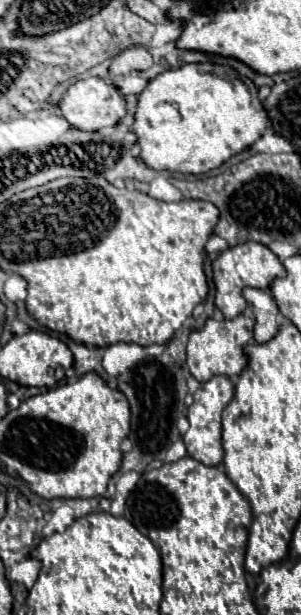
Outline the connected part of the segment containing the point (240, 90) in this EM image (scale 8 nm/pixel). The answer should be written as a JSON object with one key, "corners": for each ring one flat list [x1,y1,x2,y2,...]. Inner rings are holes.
{"corners":[[186,63,178,69,160,73,140,93,132,131,138,135,138,145,142,149,140,159,148,167,200,175,220,167,232,155,248,149,262,137,262,133,268,127,270,127,270,117,264,109,262,99,258,97,258,93,252,93,242,79,224,79,218,77,216,73,202,73,198,71,196,63]]}

